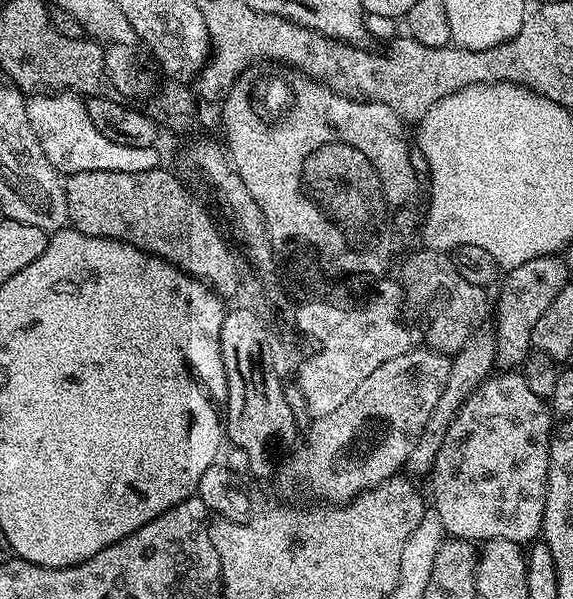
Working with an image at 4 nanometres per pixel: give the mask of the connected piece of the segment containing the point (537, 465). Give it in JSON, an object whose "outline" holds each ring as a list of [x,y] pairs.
{"outline":[[[495,372],[461,404],[441,448],[429,471],[433,509],[441,516],[444,531],[450,537],[464,538],[472,544],[489,540],[513,540],[530,544],[540,537],[543,529],[543,509],[547,491],[547,469],[553,437],[551,407],[537,392],[525,384],[522,373]]]}

